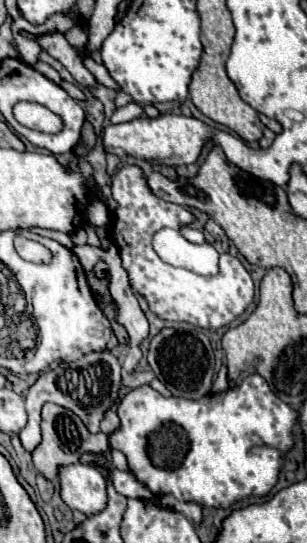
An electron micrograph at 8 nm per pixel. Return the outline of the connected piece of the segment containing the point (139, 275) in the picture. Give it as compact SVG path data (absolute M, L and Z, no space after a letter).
M124 165L112 175L112 197L118 207L114 209L110 239L118 247L122 267L128 273L128 283L134 293L140 293L150 309L166 321L186 321L202 329L218 329L234 321L254 299L254 283L244 265L224 253L220 255L220 273L214 277L202 277L188 269L178 269L164 263L152 249L152 235L160 227L182 229L194 221L194 215L182 205L166 203L156 197L138 165Z

